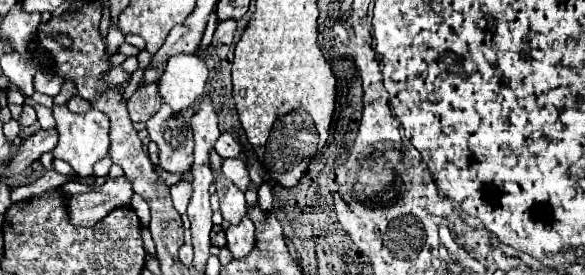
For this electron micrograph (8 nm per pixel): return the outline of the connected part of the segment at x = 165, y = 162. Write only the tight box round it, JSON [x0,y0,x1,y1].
[146,104,194,176]

